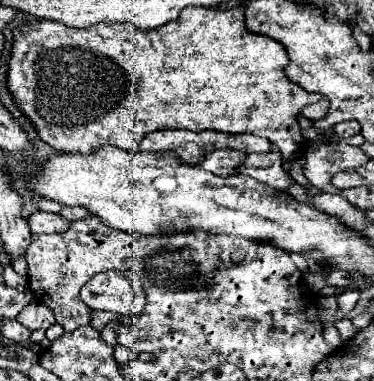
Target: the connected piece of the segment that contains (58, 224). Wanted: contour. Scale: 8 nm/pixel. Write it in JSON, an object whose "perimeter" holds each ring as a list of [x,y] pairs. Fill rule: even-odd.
{"perimeter":[[[36,211],[28,219],[30,231],[32,233],[64,233],[72,221],[60,217],[60,213],[46,213],[46,211]]]}

